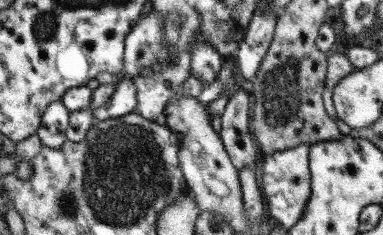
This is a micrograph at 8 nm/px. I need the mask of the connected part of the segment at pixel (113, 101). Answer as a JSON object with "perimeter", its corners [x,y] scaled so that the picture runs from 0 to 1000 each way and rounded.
{"perimeter":[[[321,328],[319,340],[298,357],[295,396],[269,447],[251,455],[243,472],[248,515],[316,498],[352,472],[355,464],[355,387],[347,349],[337,328]]]}

